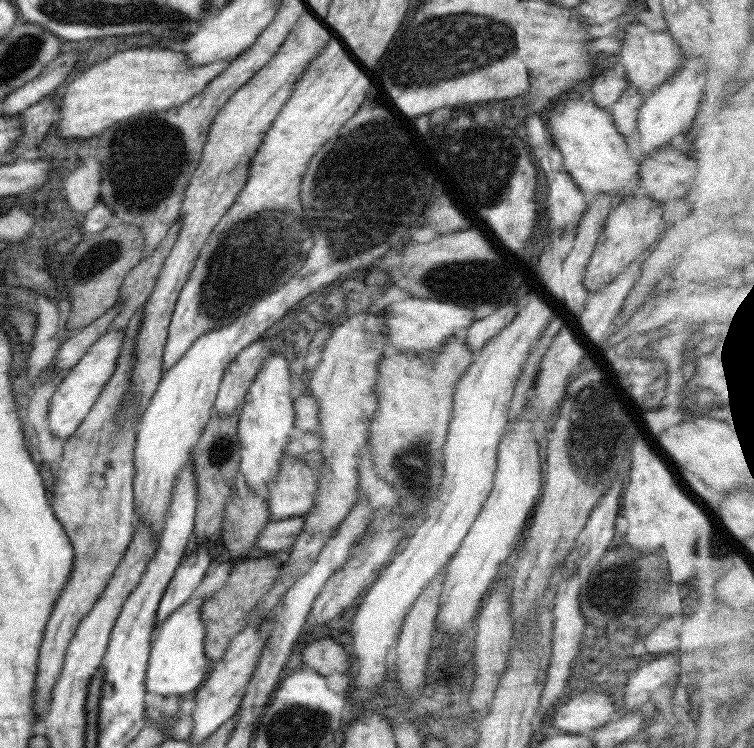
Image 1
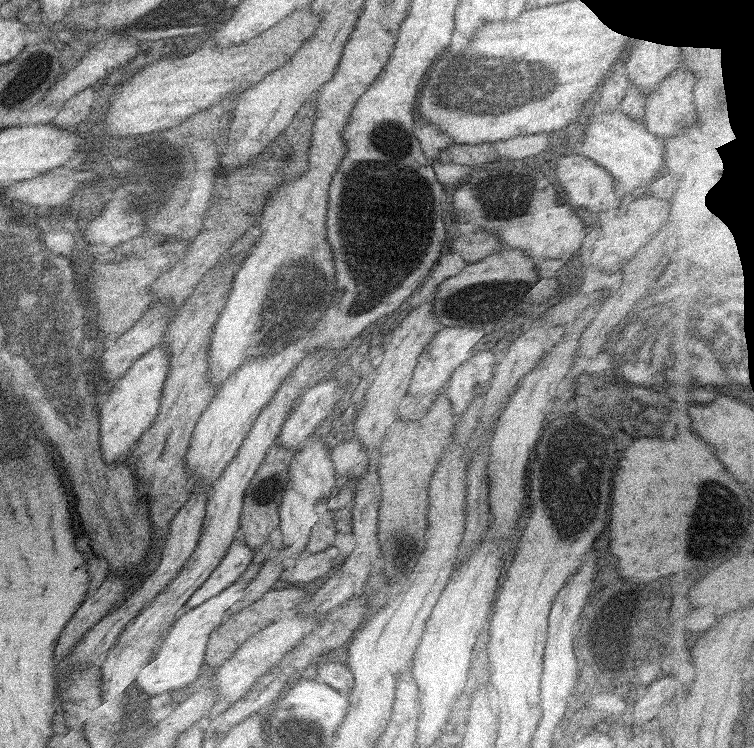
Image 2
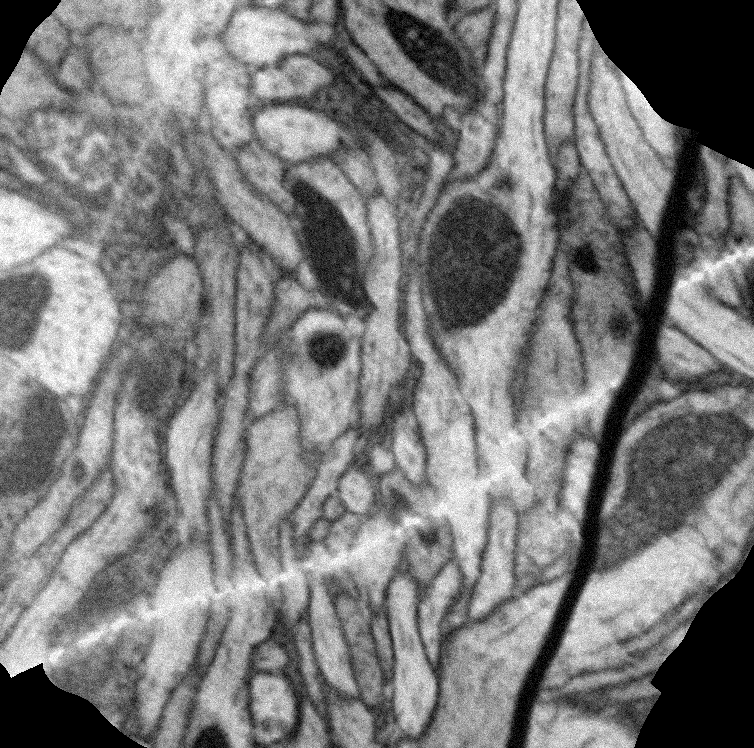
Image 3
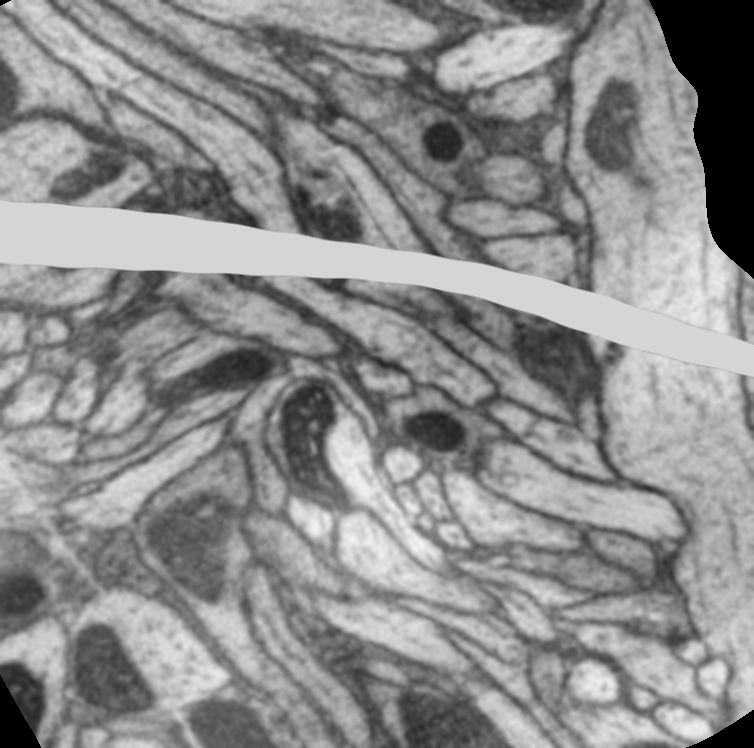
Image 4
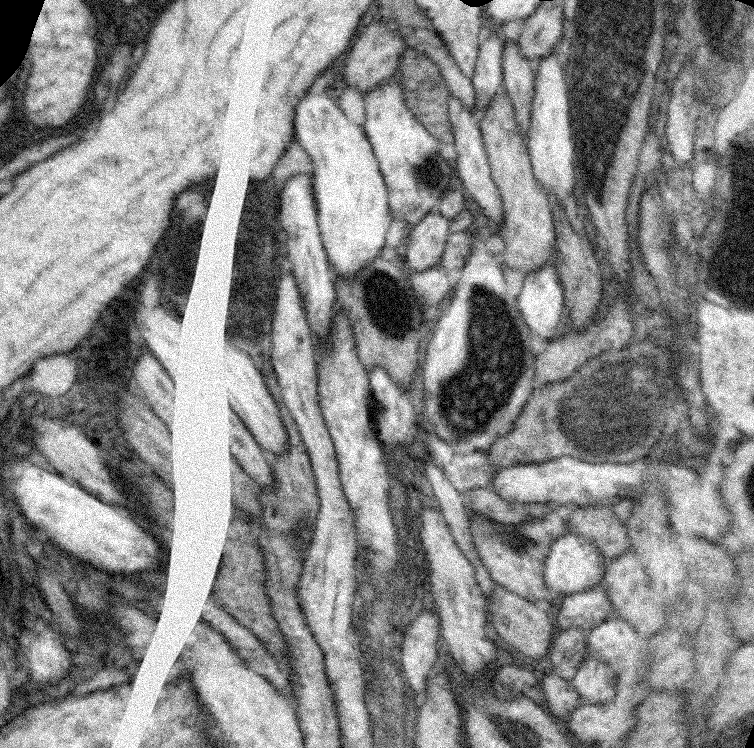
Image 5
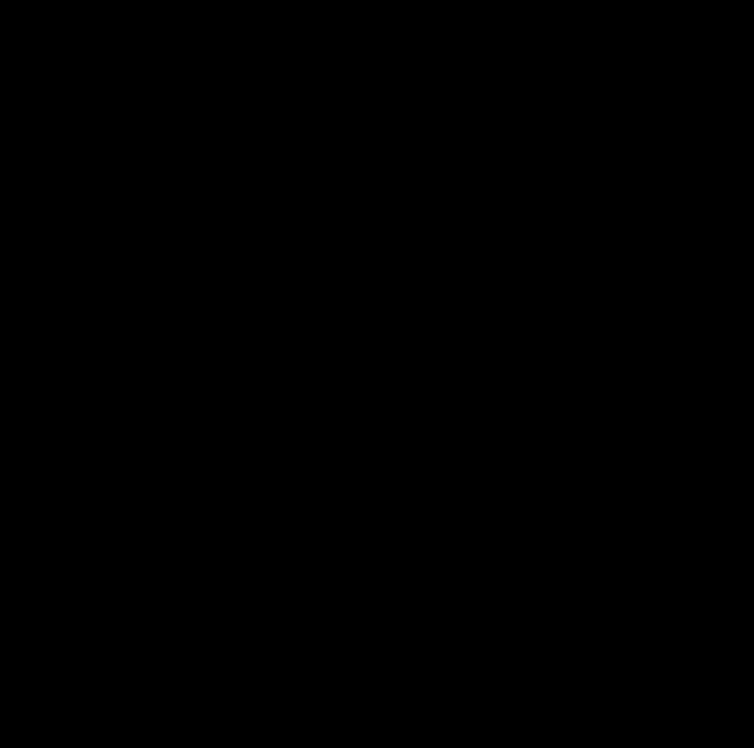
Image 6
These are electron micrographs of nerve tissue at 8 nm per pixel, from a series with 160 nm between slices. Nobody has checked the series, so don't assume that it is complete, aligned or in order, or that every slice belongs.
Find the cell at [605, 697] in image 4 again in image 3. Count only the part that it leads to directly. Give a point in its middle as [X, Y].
[277, 710]

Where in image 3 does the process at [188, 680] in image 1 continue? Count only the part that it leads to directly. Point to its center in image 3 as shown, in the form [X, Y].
[416, 690]

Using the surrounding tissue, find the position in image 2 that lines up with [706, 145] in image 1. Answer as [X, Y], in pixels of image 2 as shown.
[707, 116]

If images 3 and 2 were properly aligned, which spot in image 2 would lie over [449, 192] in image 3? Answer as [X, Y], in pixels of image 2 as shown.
[433, 192]

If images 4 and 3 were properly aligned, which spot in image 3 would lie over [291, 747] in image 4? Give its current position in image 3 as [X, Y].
[47, 469]

